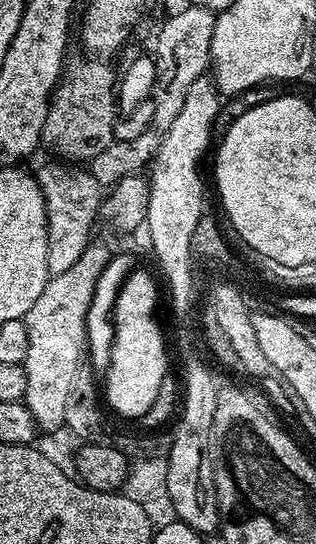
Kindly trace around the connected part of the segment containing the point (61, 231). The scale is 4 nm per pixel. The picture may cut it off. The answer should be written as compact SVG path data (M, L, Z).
M75 163L59 164L43 165L37 172L47 212L47 272L51 275L69 271L81 259L81 251L92 240L95 217L97 221L101 213L101 186L94 175Z

